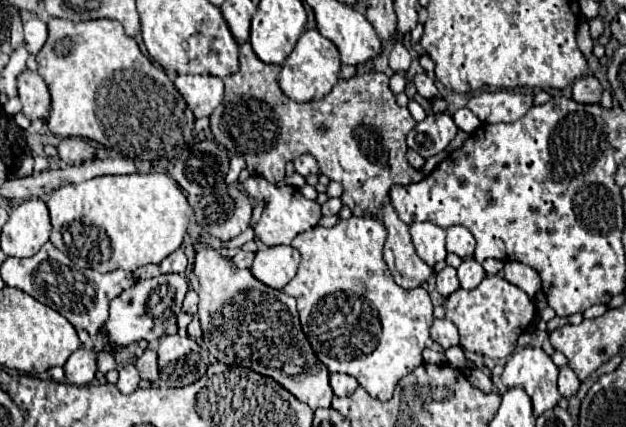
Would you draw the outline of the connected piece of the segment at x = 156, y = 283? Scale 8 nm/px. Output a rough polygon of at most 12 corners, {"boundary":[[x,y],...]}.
{"boundary":[[182,275],[138,281],[110,303],[108,339],[156,341],[180,313]]}

